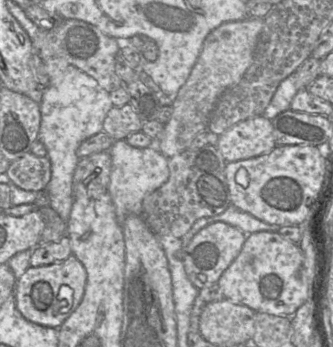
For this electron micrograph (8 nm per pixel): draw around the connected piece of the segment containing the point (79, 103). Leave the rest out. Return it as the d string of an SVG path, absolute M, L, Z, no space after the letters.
M61 57L44 61L49 84L43 90L40 103L40 140L47 150L51 163L51 179L46 187L49 205L64 220L68 221L73 204L73 175L79 162L77 149L88 138L103 131L103 122L113 107L109 92L98 82Z

